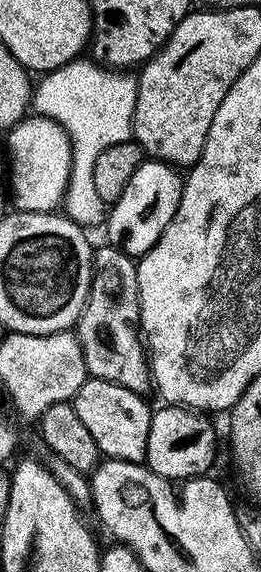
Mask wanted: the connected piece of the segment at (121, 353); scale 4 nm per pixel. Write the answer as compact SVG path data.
M103 244L93 254L91 272L91 294L88 296L84 310L73 327L74 333L83 346L84 362L87 373L92 378L109 380L121 388L129 388L135 394L146 395L152 389L151 364L148 351L137 325L139 320L139 289L137 288L137 262L117 246Z

